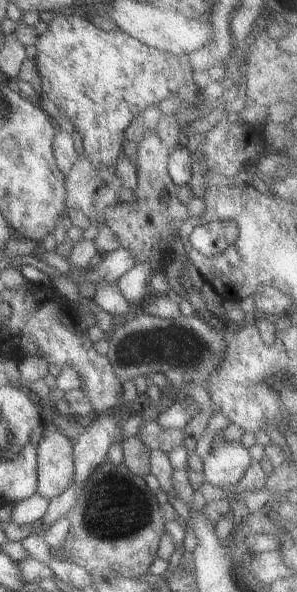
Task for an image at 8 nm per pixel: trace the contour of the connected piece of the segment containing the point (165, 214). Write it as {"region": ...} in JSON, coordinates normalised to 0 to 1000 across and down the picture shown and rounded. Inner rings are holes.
{"region":[[[492,220],[481,233],[465,240],[455,284],[458,302],[451,338],[444,341],[387,343],[347,356],[343,382],[370,387],[391,400],[404,417],[451,429],[455,446],[492,444],[515,427],[515,421],[556,414],[542,436],[556,426],[579,422],[582,392],[599,378],[636,368],[623,348],[596,334],[599,316],[579,309],[562,294],[562,264],[569,255],[542,243],[522,223]]]}

